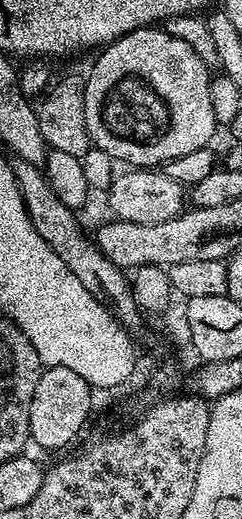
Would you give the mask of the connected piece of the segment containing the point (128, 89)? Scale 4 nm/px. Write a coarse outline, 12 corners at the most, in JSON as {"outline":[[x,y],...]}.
{"outline":[[164,28],[85,75],[91,143],[158,168],[216,130],[211,67]]}

